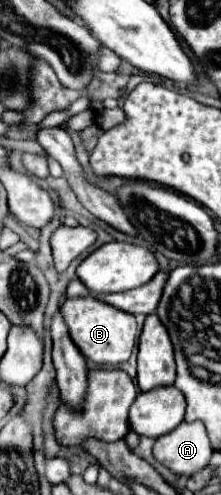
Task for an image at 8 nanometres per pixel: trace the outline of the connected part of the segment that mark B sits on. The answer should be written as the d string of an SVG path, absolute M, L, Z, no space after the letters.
M92 297L66 299L60 307L60 313L68 325L70 339L74 339L74 345L78 345L84 357L90 359L92 363L116 365L116 363L126 363L130 359L132 349L136 345L136 333L138 333L134 315L128 315Z

